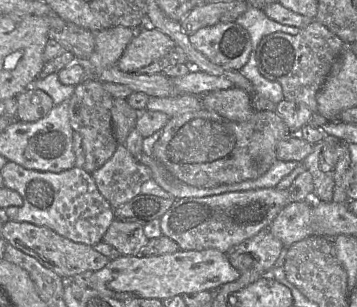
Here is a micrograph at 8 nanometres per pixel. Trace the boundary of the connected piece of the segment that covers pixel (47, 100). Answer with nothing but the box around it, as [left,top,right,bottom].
[16,89,54,122]

